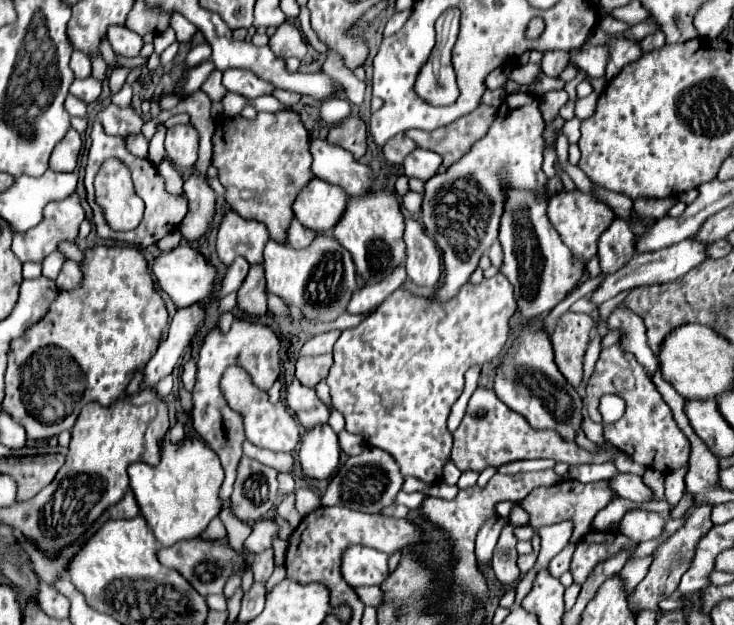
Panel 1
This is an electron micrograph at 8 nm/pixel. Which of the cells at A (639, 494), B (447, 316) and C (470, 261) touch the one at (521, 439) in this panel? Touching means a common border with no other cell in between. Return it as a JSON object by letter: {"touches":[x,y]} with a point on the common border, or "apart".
{"A":{"touches":[631,473]},"B":{"touches":[452,445]},"C":"apart"}

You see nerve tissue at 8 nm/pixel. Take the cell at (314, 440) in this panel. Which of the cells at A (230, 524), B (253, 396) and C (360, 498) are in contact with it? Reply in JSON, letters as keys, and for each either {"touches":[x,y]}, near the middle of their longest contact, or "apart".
{"A":"apart","B":{"touches":[300,438]},"C":{"touches":[333,475]}}

